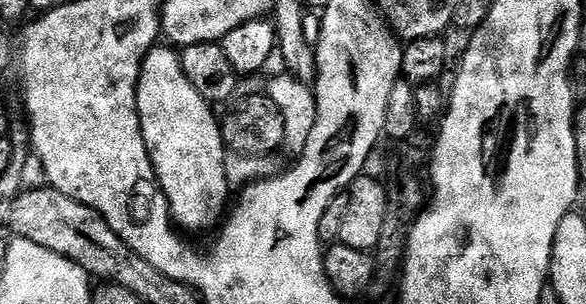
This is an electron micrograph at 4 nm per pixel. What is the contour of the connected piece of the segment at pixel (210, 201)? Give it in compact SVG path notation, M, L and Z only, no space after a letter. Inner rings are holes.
M156 46L143 59L143 73L139 75L137 90L139 121L155 176L171 206L172 220L184 233L207 232L224 219L228 207L229 149L223 142L220 121L211 113L214 112L212 105L189 86L179 52L167 48Z

